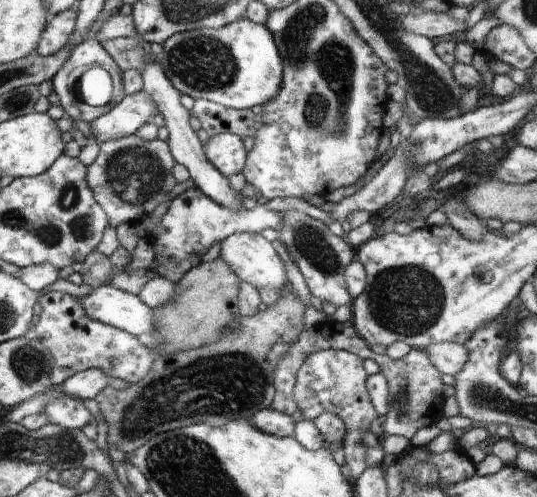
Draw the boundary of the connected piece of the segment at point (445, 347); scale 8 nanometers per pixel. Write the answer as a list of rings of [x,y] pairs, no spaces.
[[[442,342],[428,346],[424,351],[441,374],[455,376],[468,361],[465,344]]]

